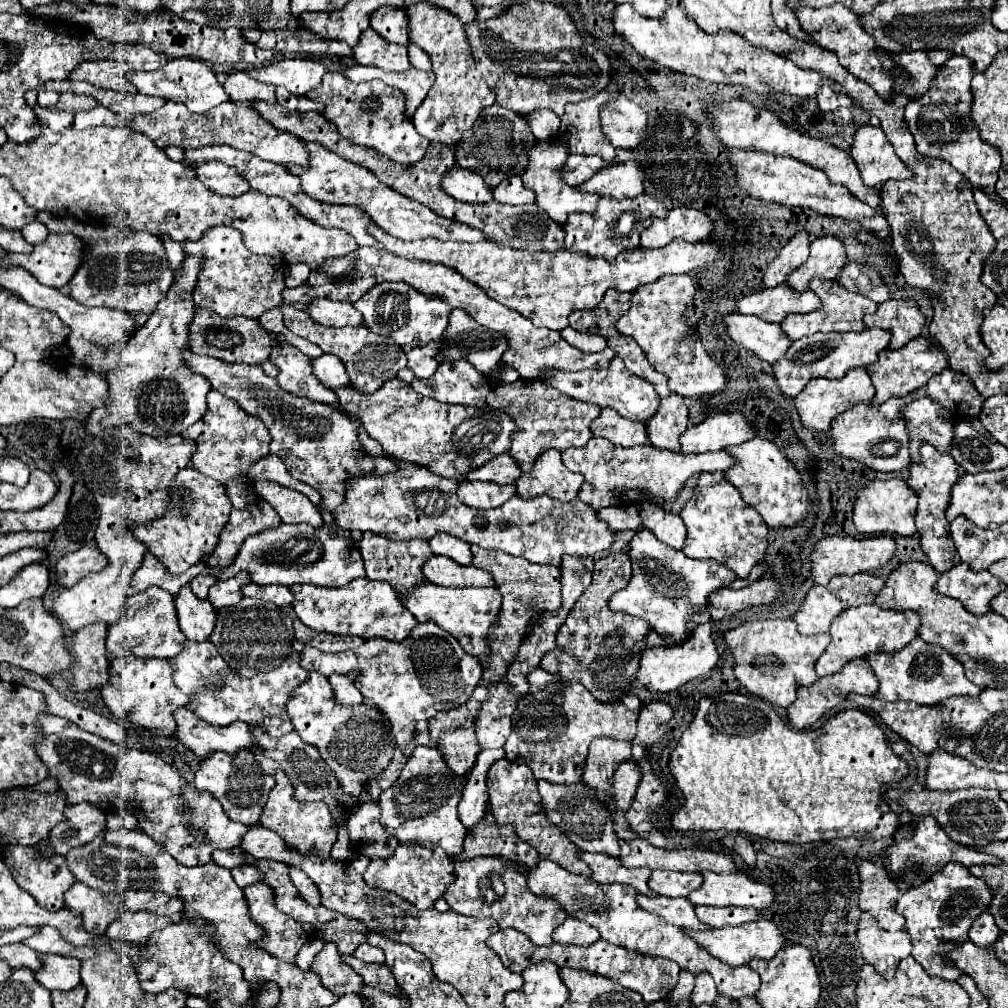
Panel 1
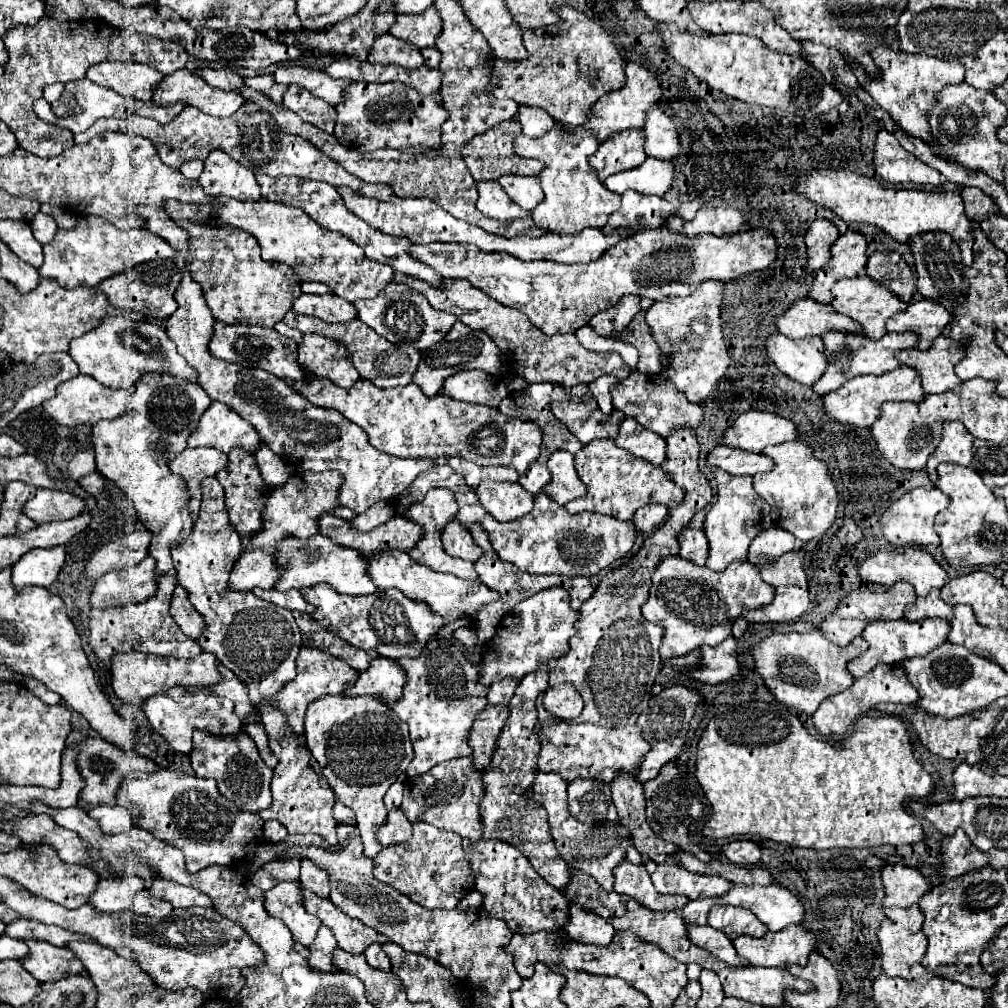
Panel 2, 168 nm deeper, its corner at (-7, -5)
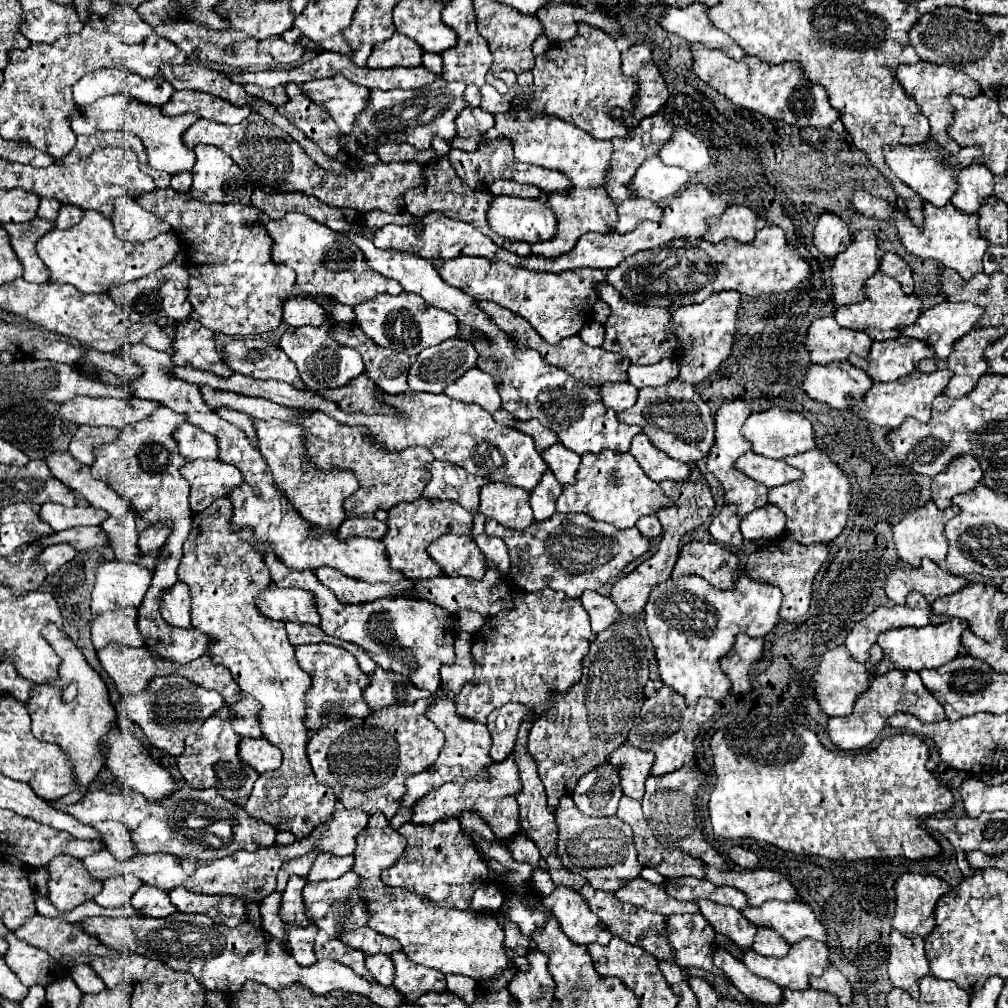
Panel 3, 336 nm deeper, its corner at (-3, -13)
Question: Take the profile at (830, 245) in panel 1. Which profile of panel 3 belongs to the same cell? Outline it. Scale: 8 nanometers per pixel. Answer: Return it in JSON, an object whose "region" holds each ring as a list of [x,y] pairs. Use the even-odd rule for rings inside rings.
{"region":[[[872,230],[854,234],[854,242],[836,256],[832,266],[834,292],[832,300],[838,306],[862,302],[866,298],[864,286],[880,268],[878,236]]]}

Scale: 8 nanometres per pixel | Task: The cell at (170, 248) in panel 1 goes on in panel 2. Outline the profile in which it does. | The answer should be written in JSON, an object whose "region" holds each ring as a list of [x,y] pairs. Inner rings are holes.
{"region":[[[128,208],[130,212],[140,212],[148,220],[148,230],[156,236],[164,238],[174,248],[174,264],[178,266],[182,280],[174,294],[178,302],[178,310],[166,322],[166,334],[176,344],[178,352],[186,358],[186,362],[198,372],[198,384],[208,392],[212,400],[224,402],[228,408],[238,412],[246,422],[250,422],[260,438],[268,444],[272,452],[278,456],[292,456],[300,460],[308,470],[322,472],[322,470],[338,470],[342,474],[342,488],[338,492],[338,504],[350,508],[352,512],[360,514],[372,504],[380,500],[390,500],[404,492],[420,472],[438,464],[436,460],[412,460],[412,458],[396,458],[386,452],[376,450],[366,432],[358,428],[358,424],[346,420],[340,412],[332,408],[322,408],[310,404],[300,392],[290,388],[282,378],[264,372],[262,368],[254,368],[254,382],[244,380],[244,368],[228,364],[224,360],[214,358],[208,352],[208,340],[212,334],[214,316],[210,316],[210,308],[206,308],[206,300],[202,296],[202,288],[198,282],[186,272],[186,248],[188,236],[186,230],[180,228],[164,210],[156,208]]]}

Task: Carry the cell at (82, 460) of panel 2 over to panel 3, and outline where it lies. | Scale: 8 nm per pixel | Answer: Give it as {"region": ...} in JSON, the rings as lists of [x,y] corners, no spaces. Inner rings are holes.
{"region":[[[78,426],[78,432],[70,440],[70,454],[86,466],[94,462],[94,446],[108,444],[110,440],[118,438],[120,430],[106,428],[106,426]]]}

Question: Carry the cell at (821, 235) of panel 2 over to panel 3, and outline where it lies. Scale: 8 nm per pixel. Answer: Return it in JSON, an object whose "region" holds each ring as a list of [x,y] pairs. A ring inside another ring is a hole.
{"region":[[[822,214],[814,228],[814,246],[828,256],[836,256],[850,246],[852,234],[846,220],[834,214]]]}

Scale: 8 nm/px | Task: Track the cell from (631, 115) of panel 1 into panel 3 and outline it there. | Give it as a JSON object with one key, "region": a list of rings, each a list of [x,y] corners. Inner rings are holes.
{"region":[[[684,128],[674,130],[674,138],[662,146],[658,156],[666,164],[686,168],[688,172],[702,172],[710,166],[708,148]]]}

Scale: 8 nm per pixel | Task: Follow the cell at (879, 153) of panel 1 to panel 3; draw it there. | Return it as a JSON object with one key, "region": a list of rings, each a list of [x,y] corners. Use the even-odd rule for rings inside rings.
{"region":[[[886,146],[886,164],[890,166],[890,170],[906,184],[910,186],[914,192],[918,192],[924,200],[932,202],[934,206],[944,206],[950,202],[950,198],[954,196],[954,192],[958,190],[958,182],[956,182],[956,170],[962,170],[966,166],[972,166],[978,162],[978,158],[982,156],[982,152],[978,152],[978,148],[962,148],[956,156],[942,156],[940,152],[932,152],[926,146],[894,146],[888,148]]]}

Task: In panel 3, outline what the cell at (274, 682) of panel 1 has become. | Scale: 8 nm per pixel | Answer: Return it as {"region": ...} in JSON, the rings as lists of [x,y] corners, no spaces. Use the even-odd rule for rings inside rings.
{"region":[[[306,644],[306,646],[296,646],[294,648],[296,658],[300,662],[300,668],[306,670],[312,678],[312,686],[306,692],[306,728],[308,730],[318,730],[322,728],[322,724],[328,724],[328,720],[342,720],[342,716],[346,718],[366,718],[370,716],[372,708],[362,700],[362,692],[368,684],[368,676],[360,670],[356,658],[346,652],[344,648],[338,646],[330,646],[330,644]]]}

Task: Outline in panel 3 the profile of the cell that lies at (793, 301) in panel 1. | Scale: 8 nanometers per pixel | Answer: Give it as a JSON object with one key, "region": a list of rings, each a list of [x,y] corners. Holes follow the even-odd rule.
{"region":[[[820,318],[810,326],[806,346],[812,362],[826,366],[830,362],[846,362],[850,354],[868,356],[872,340],[866,332],[842,328],[834,318]]]}

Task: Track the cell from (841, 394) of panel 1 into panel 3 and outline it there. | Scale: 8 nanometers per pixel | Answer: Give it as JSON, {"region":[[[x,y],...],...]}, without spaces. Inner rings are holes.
{"region":[[[916,370],[916,372],[896,380],[896,382],[886,382],[886,384],[876,382],[872,386],[872,390],[862,400],[856,400],[852,412],[858,414],[860,418],[874,422],[878,426],[884,426],[884,428],[898,428],[910,416],[920,420],[920,422],[928,422],[932,400],[944,392],[952,374],[954,372],[950,372],[950,370],[934,370],[930,374]]]}

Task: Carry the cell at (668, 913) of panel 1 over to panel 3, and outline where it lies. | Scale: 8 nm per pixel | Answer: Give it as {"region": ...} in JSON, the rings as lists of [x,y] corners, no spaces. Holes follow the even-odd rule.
{"region":[[[718,948],[714,954],[714,964],[726,972],[726,976],[732,980],[732,984],[754,1004],[758,1006],[774,1006],[782,1002],[782,988],[774,982],[754,976],[740,960],[736,960],[730,952],[724,948]]]}

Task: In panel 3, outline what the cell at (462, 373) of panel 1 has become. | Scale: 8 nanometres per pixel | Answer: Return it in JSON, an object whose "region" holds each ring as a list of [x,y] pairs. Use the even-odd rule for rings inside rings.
{"region":[[[470,368],[462,378],[458,378],[454,384],[450,384],[444,390],[446,396],[460,400],[460,402],[472,402],[488,410],[490,414],[500,408],[500,396],[496,390],[496,384],[490,374]]]}

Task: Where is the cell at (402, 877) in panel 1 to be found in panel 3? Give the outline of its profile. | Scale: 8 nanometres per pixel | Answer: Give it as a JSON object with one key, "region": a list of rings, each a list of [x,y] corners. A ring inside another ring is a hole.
{"region":[[[438,820],[430,826],[408,822],[402,824],[398,832],[408,840],[406,852],[392,868],[380,874],[380,880],[392,888],[400,886],[410,892],[424,894],[444,908],[468,910],[476,888],[488,882],[488,868],[480,860],[476,848],[472,846],[472,840],[464,834],[460,820]]]}

